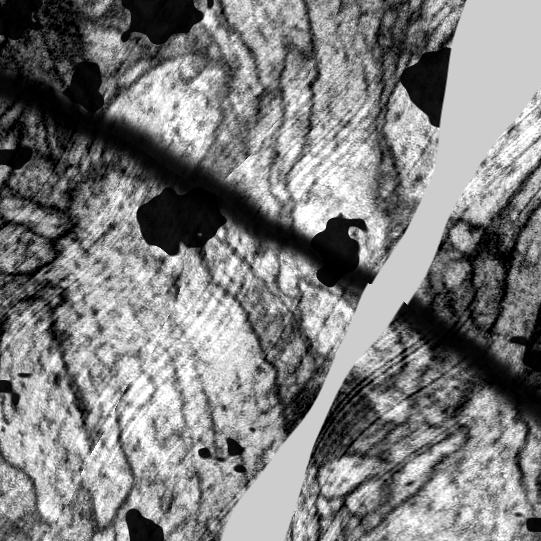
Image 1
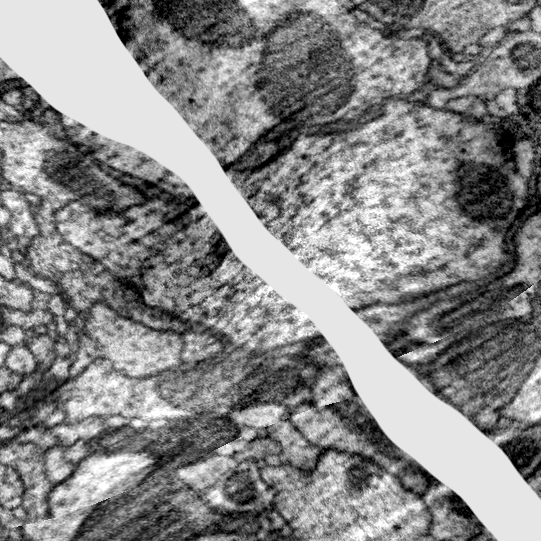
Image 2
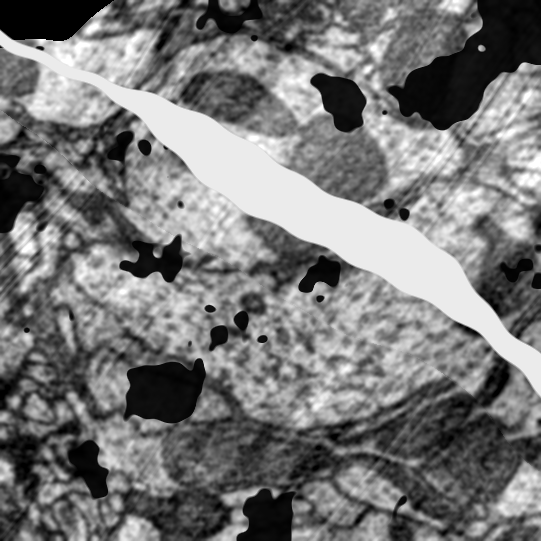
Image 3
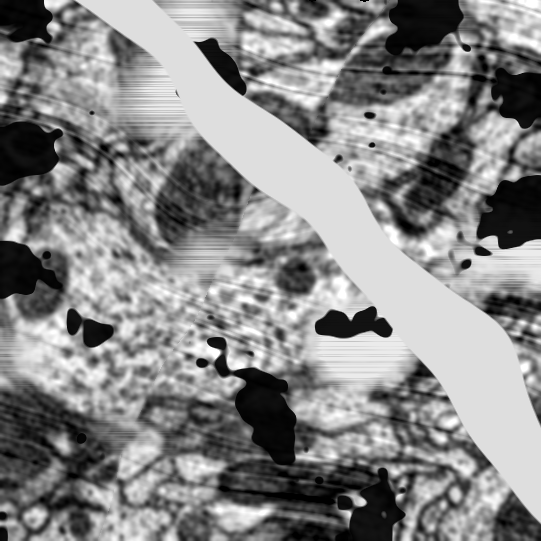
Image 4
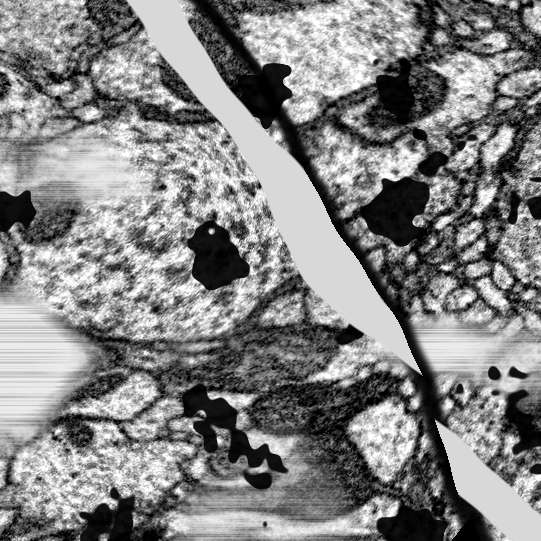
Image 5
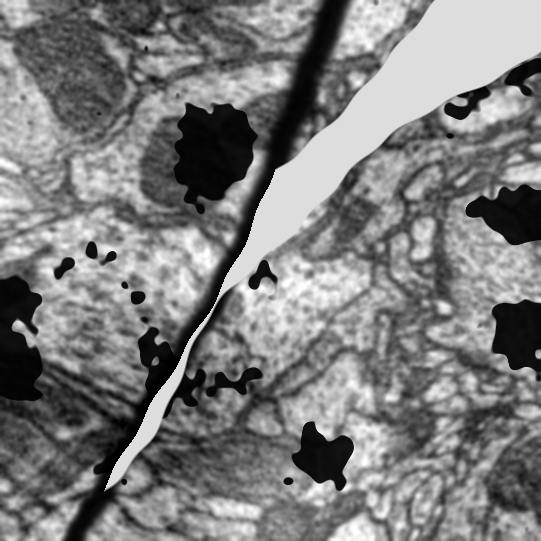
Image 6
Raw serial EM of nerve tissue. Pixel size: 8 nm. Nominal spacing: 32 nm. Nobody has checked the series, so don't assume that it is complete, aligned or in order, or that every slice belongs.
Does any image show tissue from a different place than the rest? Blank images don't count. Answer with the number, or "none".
1

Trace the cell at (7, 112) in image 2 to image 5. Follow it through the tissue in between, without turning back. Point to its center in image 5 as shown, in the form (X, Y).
(498, 41)

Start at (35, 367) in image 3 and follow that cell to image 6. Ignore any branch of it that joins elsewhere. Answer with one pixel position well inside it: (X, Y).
(428, 360)

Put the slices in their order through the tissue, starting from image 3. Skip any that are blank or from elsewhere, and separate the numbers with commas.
3, 6, 2, 5, 4

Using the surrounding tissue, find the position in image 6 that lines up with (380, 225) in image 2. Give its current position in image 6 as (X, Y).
(98, 316)

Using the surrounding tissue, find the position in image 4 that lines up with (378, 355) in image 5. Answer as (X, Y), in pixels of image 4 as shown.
(359, 453)

